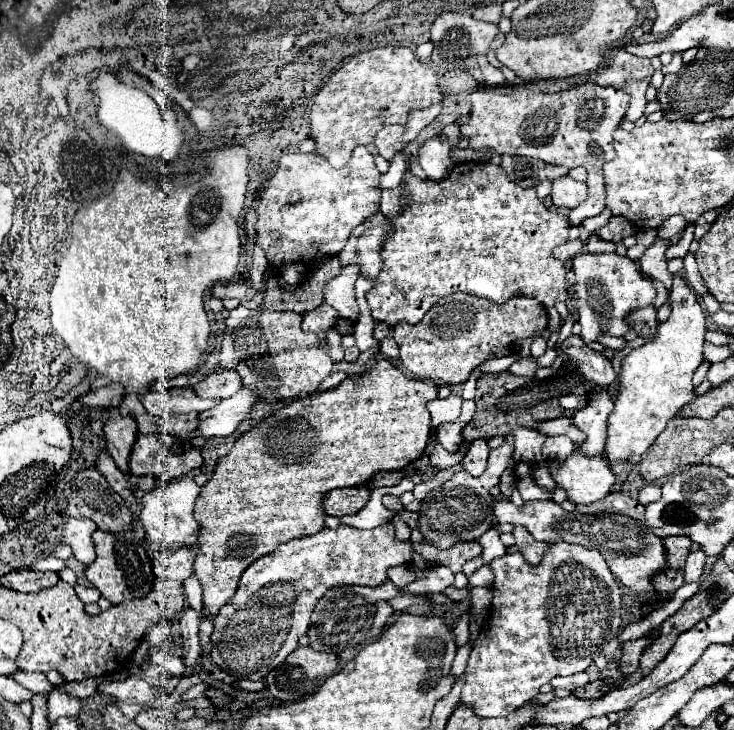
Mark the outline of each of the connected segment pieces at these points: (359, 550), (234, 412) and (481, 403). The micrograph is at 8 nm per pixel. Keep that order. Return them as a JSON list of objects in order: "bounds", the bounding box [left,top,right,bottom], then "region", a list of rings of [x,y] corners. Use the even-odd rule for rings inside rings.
[{"bounds":[211,522,481,678],"region":[[[391,522],[371,528],[371,530],[357,530],[351,526],[341,524],[339,528],[323,528],[321,532],[305,538],[289,540],[287,544],[281,544],[275,552],[265,554],[263,558],[255,560],[241,576],[239,588],[231,602],[225,606],[225,648],[211,650],[211,660],[225,672],[247,678],[253,672],[259,672],[263,668],[275,668],[279,666],[295,648],[299,636],[307,634],[309,630],[309,616],[315,610],[315,604],[319,598],[335,586],[379,586],[387,580],[387,568],[397,564],[409,564],[411,552],[417,550],[427,562],[447,566],[451,572],[461,572],[463,564],[475,556],[481,554],[481,546],[473,542],[459,542],[447,550],[439,550],[431,544],[425,544],[423,540],[413,546],[411,542],[399,542],[395,538],[395,528]]]},{"bounds":[199,386,259,440],"region":[[[243,386],[237,394],[221,400],[215,408],[201,412],[199,414],[201,438],[207,440],[213,436],[233,434],[235,428],[255,410],[257,402],[259,402],[259,398],[255,398],[255,392],[247,390],[247,386]]]},{"bounds":[463,362,591,442],"region":[[[569,362],[563,364],[561,372],[557,376],[545,378],[545,380],[535,380],[535,378],[517,378],[511,376],[509,372],[499,372],[499,374],[483,374],[477,380],[477,412],[473,420],[465,426],[463,430],[463,440],[473,442],[477,438],[491,438],[491,436],[507,436],[511,434],[517,426],[527,426],[527,428],[537,428],[539,422],[547,422],[553,418],[561,416],[571,416],[571,412],[587,406],[589,402],[589,388],[591,382],[583,378],[579,370],[567,370]],[[563,396],[577,396],[577,408],[563,408],[561,400]]]}]

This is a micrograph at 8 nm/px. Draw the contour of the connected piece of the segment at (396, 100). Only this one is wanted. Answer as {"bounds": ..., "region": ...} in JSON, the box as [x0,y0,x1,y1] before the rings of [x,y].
{"bounds":[311,46,443,168],"region":[[[387,46],[361,52],[343,62],[343,66],[319,90],[311,106],[311,138],[317,142],[317,154],[341,168],[355,146],[371,144],[375,134],[389,124],[405,124],[417,112],[443,102],[437,84],[437,72],[419,62],[409,48]]]}

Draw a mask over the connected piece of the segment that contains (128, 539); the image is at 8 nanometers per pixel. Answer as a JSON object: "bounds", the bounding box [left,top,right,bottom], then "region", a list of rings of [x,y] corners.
{"bounds":[85,530,155,606],"region":[[[97,530],[93,534],[93,542],[95,542],[97,558],[93,564],[87,566],[85,576],[101,592],[101,596],[107,598],[113,606],[117,606],[125,600],[137,600],[137,598],[147,596],[147,592],[155,584],[155,572],[145,554],[145,548],[135,538],[135,534],[133,532],[111,534],[111,532]]]}

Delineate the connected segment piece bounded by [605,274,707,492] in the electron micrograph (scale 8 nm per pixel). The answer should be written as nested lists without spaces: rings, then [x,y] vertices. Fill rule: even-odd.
[[[673,274],[673,286],[669,292],[671,314],[665,322],[657,324],[657,334],[651,342],[633,348],[621,364],[619,376],[619,396],[615,408],[609,414],[607,446],[605,456],[609,458],[611,470],[617,476],[613,492],[621,490],[631,468],[641,462],[647,448],[665,430],[667,422],[679,414],[679,410],[695,398],[695,388],[691,384],[693,372],[703,362],[703,342],[707,332],[705,310],[687,286],[681,274]]]

